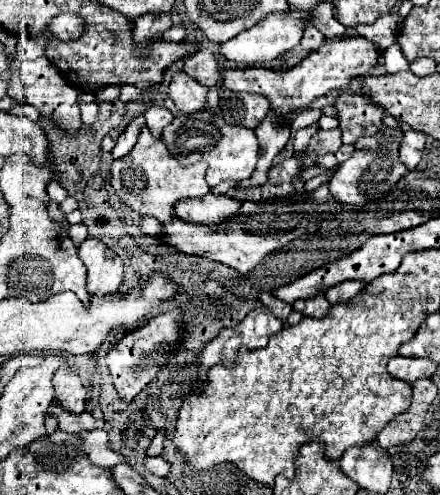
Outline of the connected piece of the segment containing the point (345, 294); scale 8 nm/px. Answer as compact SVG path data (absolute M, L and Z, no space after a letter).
M351 279L351 281L343 281L339 285L333 285L331 289L327 289L325 297L329 303L339 303L339 301L349 301L351 297L355 297L357 293L361 293L361 289L365 287L363 281L359 279Z

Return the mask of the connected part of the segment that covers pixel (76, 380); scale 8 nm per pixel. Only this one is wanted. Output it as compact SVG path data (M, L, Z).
M61 365L53 377L55 387L55 403L59 403L69 413L83 413L85 411L85 383L83 379L69 367Z

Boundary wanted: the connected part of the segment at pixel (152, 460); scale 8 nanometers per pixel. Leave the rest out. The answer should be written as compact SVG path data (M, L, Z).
M147 457L147 469L159 477L167 477L171 471L171 465L163 457Z

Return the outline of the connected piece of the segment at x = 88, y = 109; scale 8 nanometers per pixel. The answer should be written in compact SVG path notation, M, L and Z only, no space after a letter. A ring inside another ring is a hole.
M79 103L79 109L81 109L81 119L91 125L95 119L97 119L97 105L95 103Z

